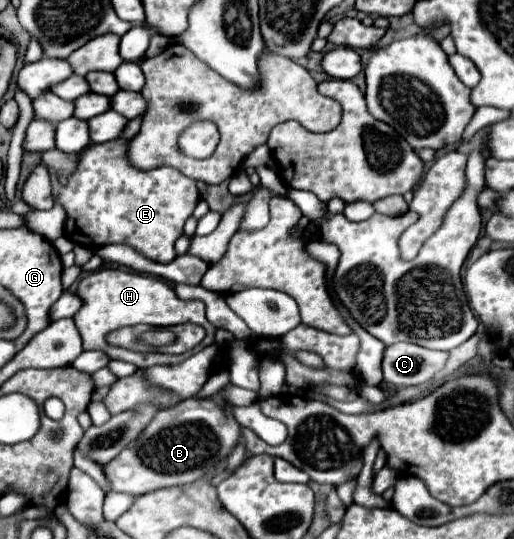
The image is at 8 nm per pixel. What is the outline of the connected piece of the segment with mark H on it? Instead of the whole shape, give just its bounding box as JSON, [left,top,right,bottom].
[75,267,215,369]

